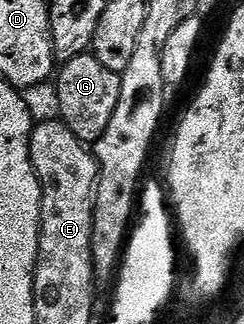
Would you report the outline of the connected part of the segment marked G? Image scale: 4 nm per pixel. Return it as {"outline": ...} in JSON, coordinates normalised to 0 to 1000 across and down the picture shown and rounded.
{"outline":[[[340,167],[266,188],[234,225],[234,247],[254,380],[275,383],[295,414],[340,438],[414,432],[426,401],[443,401],[443,377],[459,377],[459,352],[475,352],[475,315],[492,315],[496,231],[443,216],[443,204],[422,204],[377,167]]]}

